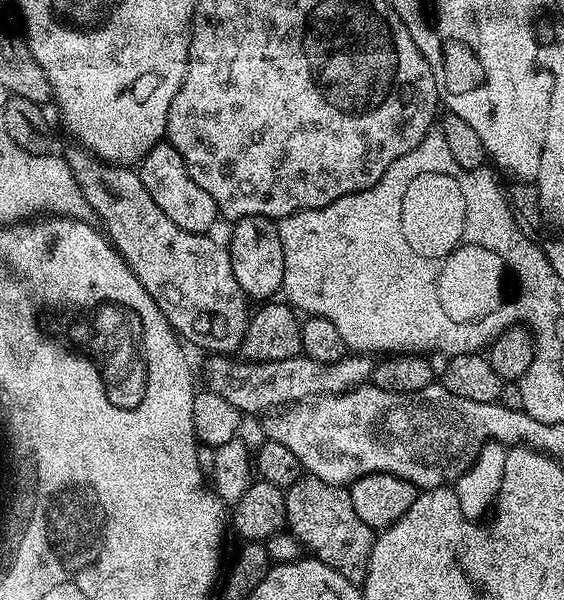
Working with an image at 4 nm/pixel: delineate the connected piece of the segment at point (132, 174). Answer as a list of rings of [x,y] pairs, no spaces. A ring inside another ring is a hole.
[[[83,146],[75,147],[63,149],[62,152],[65,162],[70,166],[70,174],[74,174],[74,182],[78,182],[86,202],[92,208],[92,216],[100,219],[99,227],[128,264],[134,278],[142,282],[146,294],[154,298],[158,310],[162,310],[162,314],[168,319],[168,325],[176,331],[181,341],[189,345],[192,343],[196,348],[216,352],[212,354],[235,353],[243,342],[243,335],[246,334],[250,304],[238,286],[238,278],[234,278],[232,257],[228,255],[227,247],[223,243],[211,240],[211,235],[174,226],[174,222],[170,222],[170,218],[166,218],[166,214],[162,214],[162,210],[154,206],[154,198],[150,198],[146,186],[142,186],[139,171],[101,160]]]

